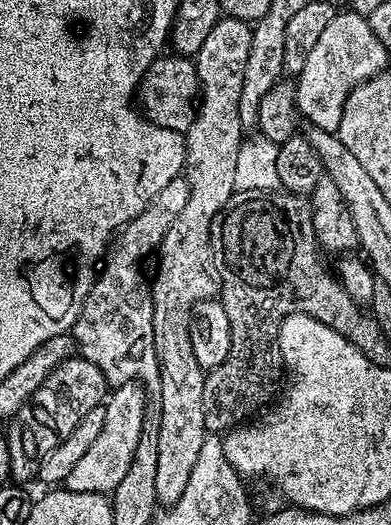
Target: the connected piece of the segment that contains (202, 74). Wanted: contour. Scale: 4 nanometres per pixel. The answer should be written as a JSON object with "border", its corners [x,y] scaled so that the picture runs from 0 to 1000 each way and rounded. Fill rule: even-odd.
{"border":[[[568,30],[547,53],[537,53],[537,69],[527,69],[517,91],[506,91],[496,105],[512,183],[496,236],[486,236],[471,257],[465,331],[481,341],[481,379],[404,470],[399,522],[394,514],[384,530],[394,663],[409,695],[409,806],[399,811],[394,930],[399,954],[419,968],[442,964],[465,937],[476,937],[476,920],[486,914],[486,899],[496,899],[517,838],[535,825],[517,770],[527,707],[496,680],[486,621],[501,581],[550,570],[563,558],[563,520],[542,478],[542,429],[598,368],[609,290],[629,261],[627,242],[614,238],[609,221],[609,183],[619,183],[642,74],[645,50],[637,44]]]}

